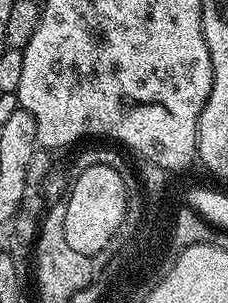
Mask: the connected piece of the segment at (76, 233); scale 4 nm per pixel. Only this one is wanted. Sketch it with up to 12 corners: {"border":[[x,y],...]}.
{"border":[[113,166],[76,172],[68,245],[96,252],[130,191]]}

